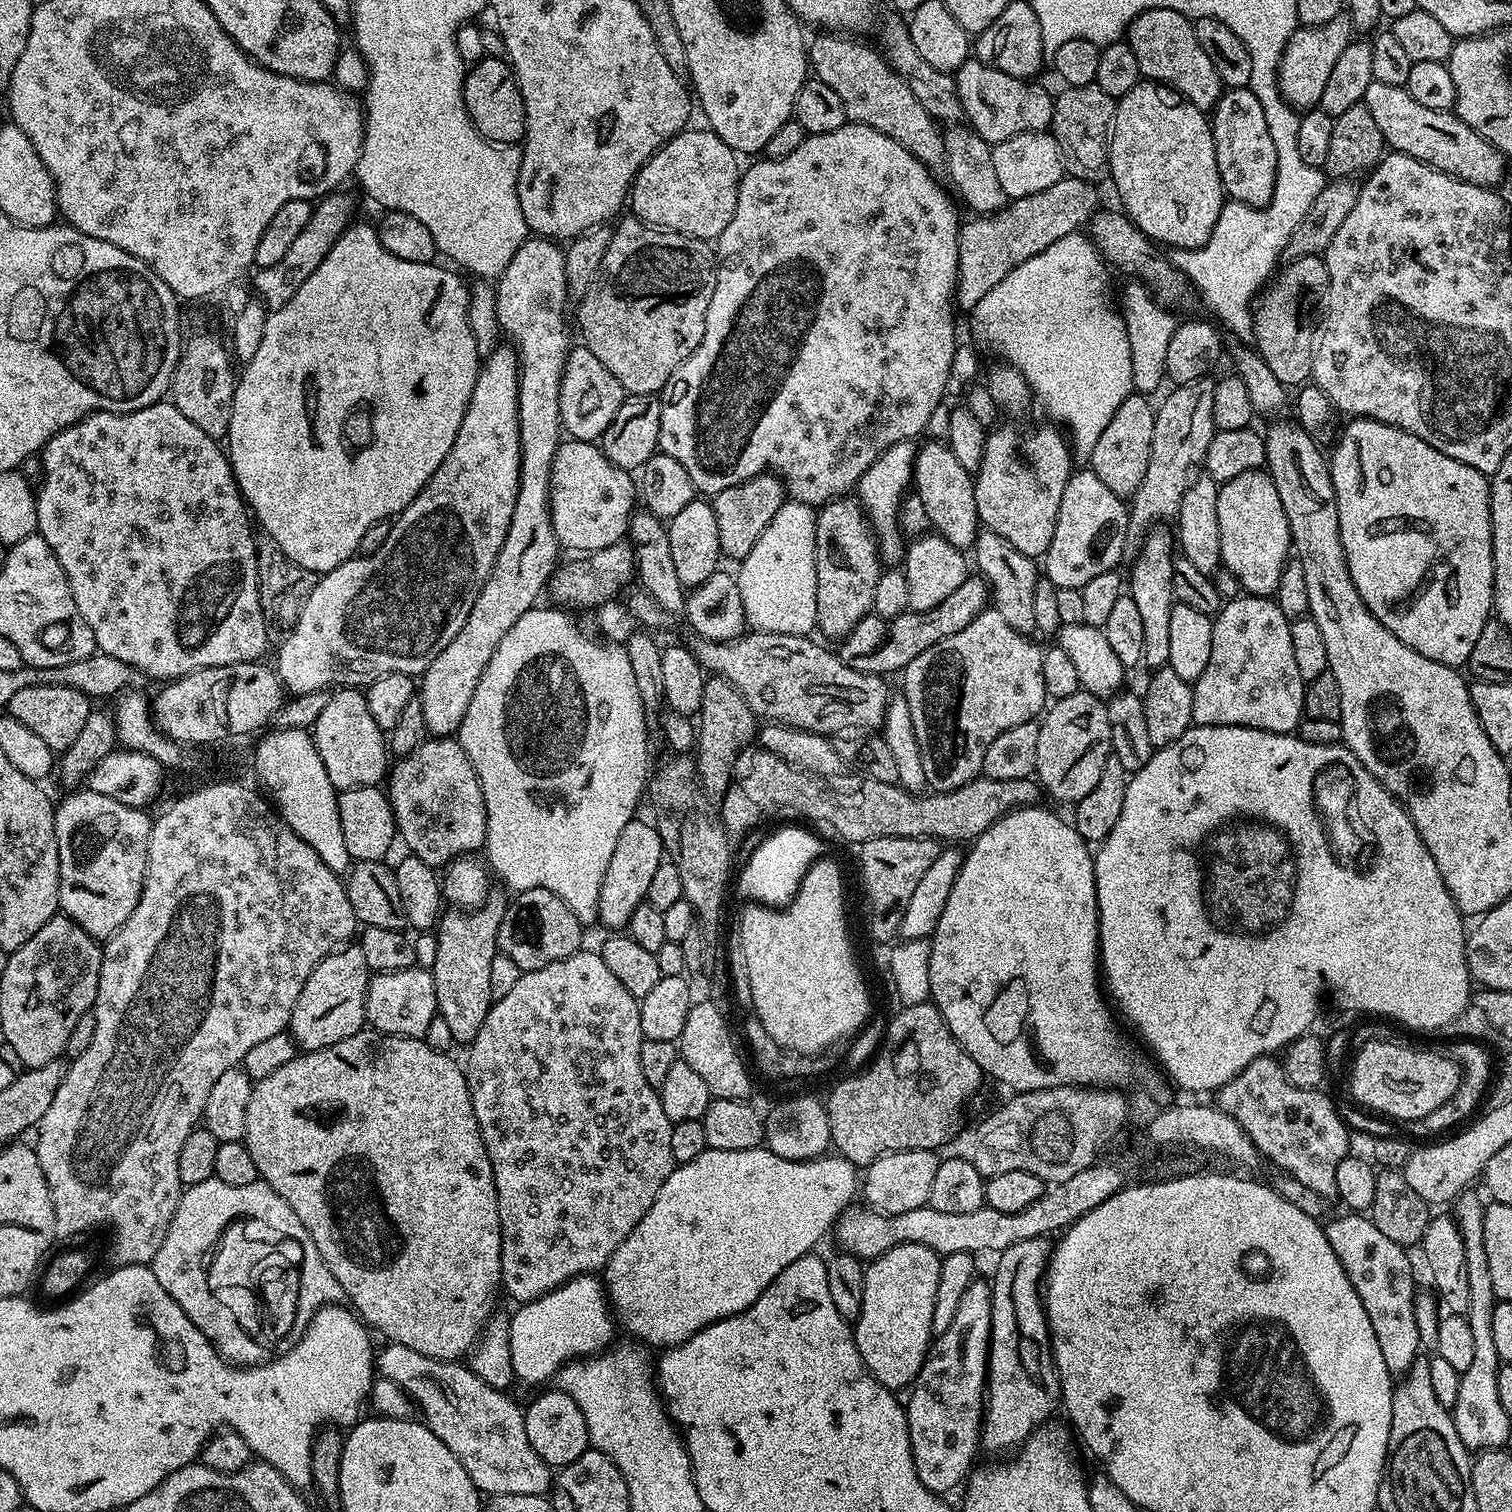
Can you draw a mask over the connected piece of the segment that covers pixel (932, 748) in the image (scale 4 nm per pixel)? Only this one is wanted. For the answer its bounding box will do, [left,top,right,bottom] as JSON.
[902,610,1049,792]

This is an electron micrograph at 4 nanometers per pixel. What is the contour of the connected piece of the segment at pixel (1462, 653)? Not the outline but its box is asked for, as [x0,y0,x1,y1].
[1330,418,1494,670]

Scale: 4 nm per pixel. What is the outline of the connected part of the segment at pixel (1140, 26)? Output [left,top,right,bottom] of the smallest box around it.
[1126,8,1222,110]

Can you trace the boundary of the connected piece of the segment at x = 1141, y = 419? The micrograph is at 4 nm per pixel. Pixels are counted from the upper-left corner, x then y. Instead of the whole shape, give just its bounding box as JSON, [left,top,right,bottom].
[1090,394,1154,498]

